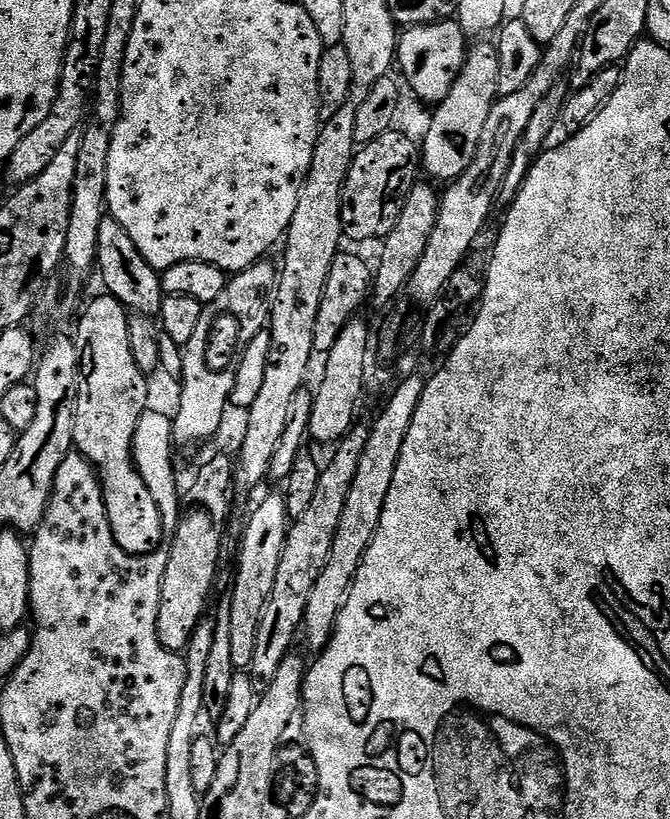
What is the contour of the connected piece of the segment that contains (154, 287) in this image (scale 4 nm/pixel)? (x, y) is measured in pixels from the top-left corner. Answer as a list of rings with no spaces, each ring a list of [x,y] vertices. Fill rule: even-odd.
[[[106,214],[98,230],[98,250],[96,251],[97,269],[106,286],[105,291],[115,297],[129,311],[155,317],[160,313],[161,302],[165,292],[161,286],[159,271],[146,262],[134,245],[134,240],[121,224]]]

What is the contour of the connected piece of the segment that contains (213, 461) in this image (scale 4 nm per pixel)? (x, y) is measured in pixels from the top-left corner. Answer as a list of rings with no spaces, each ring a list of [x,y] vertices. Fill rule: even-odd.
[[[212,456],[196,472],[192,485],[188,488],[188,509],[180,516],[176,524],[176,533],[171,533],[167,545],[168,561],[166,574],[162,574],[162,598],[158,606],[156,633],[166,646],[166,650],[183,653],[201,620],[205,619],[208,599],[212,596],[212,587],[216,584],[216,574],[220,570],[220,555],[224,552],[224,531],[228,528],[228,515],[232,512],[232,492],[234,493],[234,460],[228,456]]]

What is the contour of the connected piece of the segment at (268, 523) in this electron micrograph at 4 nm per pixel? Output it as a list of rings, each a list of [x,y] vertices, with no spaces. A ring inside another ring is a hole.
[[[283,495],[268,496],[252,512],[244,528],[244,541],[240,544],[240,566],[236,570],[236,586],[230,593],[230,647],[237,669],[251,669],[252,659],[258,651],[260,621],[265,619],[268,599],[274,590],[274,578],[278,574],[278,562],[282,558],[284,543],[288,537],[290,517]]]

